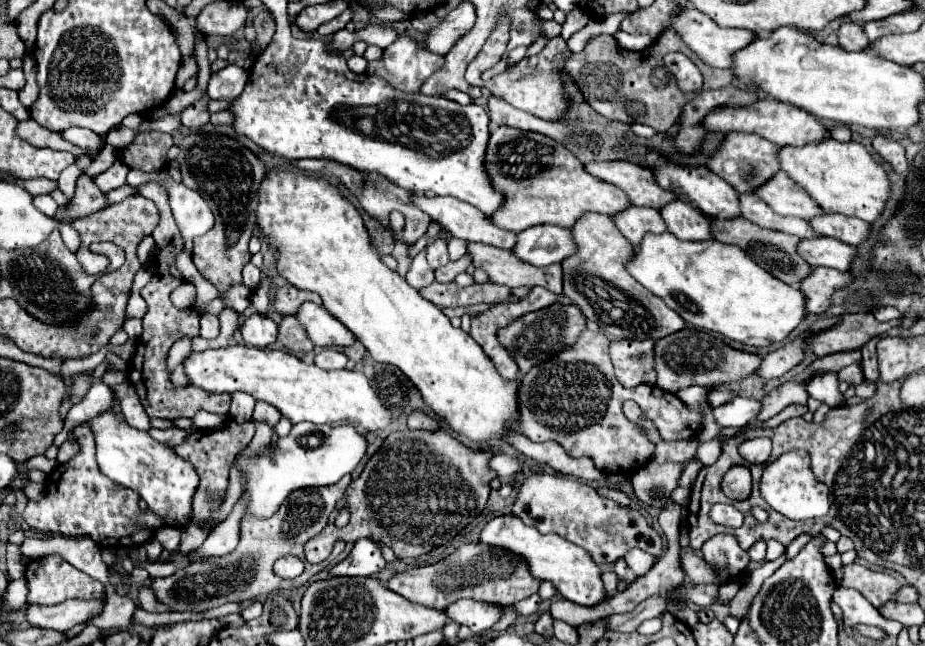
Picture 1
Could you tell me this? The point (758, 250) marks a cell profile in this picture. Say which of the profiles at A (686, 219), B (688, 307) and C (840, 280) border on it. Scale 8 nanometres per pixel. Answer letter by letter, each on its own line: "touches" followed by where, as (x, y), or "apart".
A: touches (709, 229)
B: touches (755, 262)
C: touches (805, 277)

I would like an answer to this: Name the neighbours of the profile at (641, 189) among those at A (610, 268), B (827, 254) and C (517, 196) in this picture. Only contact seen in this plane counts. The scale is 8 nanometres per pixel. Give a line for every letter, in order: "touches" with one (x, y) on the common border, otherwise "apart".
A: apart
B: apart
C: touches (608, 183)

